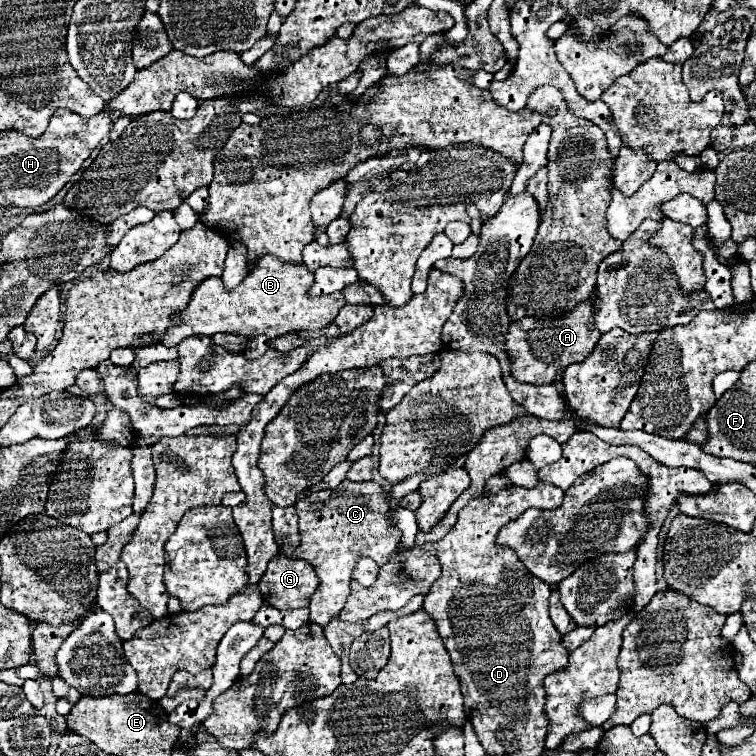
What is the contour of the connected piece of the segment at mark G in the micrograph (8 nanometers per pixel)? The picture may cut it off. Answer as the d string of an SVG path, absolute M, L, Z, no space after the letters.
M276 555L268 563L260 591L266 603L280 611L286 611L308 607L310 597L318 589L318 583L320 579L308 561L282 559L282 555Z

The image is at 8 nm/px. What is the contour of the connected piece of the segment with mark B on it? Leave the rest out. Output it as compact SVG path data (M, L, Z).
M264 255L256 259L246 279L234 287L226 289L220 277L204 279L194 291L188 307L180 313L181 322L172 325L162 339L162 345L176 347L182 339L193 335L214 335L214 333L234 333L248 339L266 335L276 339L292 331L322 329L334 321L338 311L346 305L342 293L310 297L308 291L314 283L314 275L304 263L284 263L274 255Z

